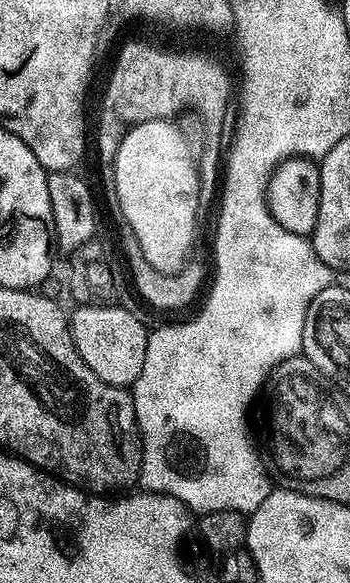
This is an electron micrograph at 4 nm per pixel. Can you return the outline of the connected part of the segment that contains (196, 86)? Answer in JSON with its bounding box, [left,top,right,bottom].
[97,44,229,222]

